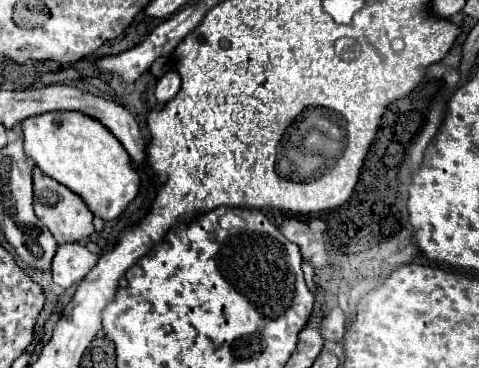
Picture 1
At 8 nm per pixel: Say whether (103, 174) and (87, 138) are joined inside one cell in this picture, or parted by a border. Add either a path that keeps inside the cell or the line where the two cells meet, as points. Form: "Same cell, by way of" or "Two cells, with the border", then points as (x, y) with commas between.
Same cell, by way of (89, 156)

